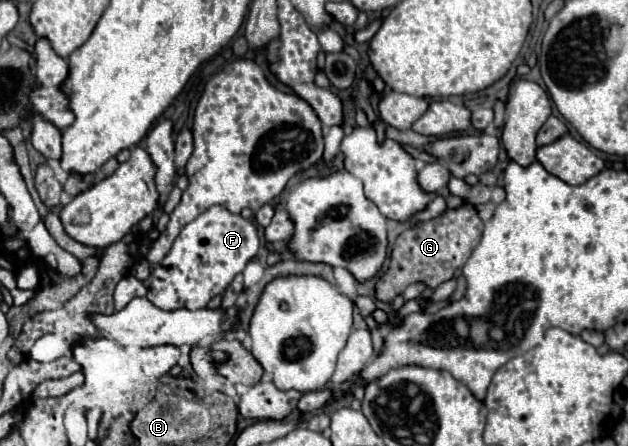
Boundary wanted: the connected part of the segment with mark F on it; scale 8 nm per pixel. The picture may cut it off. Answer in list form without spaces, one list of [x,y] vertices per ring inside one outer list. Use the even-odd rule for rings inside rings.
[[[214,205],[190,221],[190,225],[182,227],[170,253],[152,271],[146,299],[164,311],[202,309],[212,297],[220,295],[238,273],[244,271],[246,263],[258,253],[258,247],[260,239],[252,221]]]

